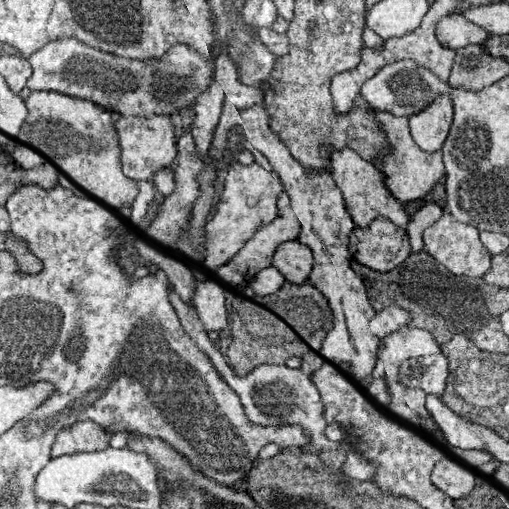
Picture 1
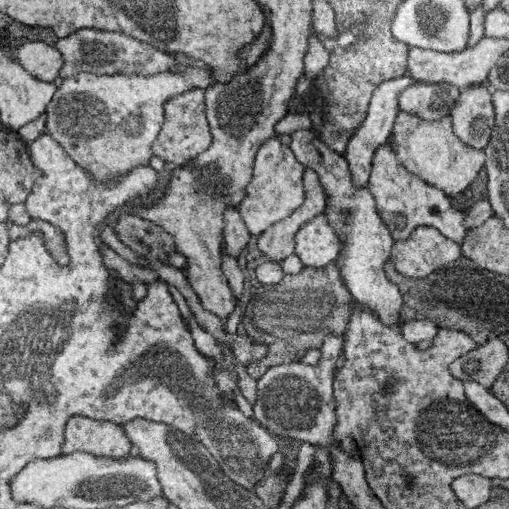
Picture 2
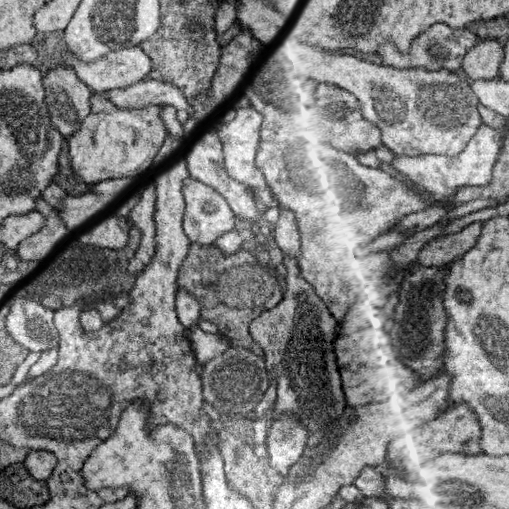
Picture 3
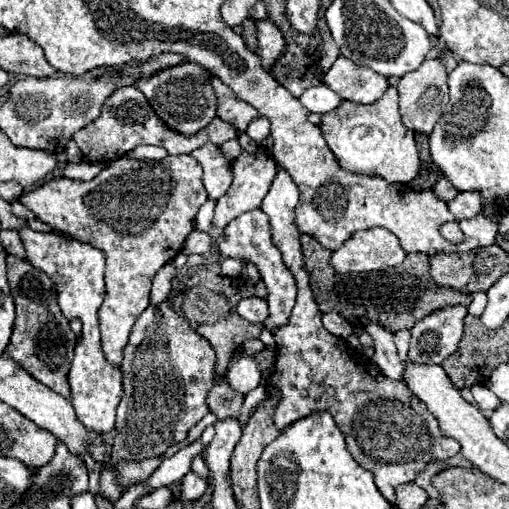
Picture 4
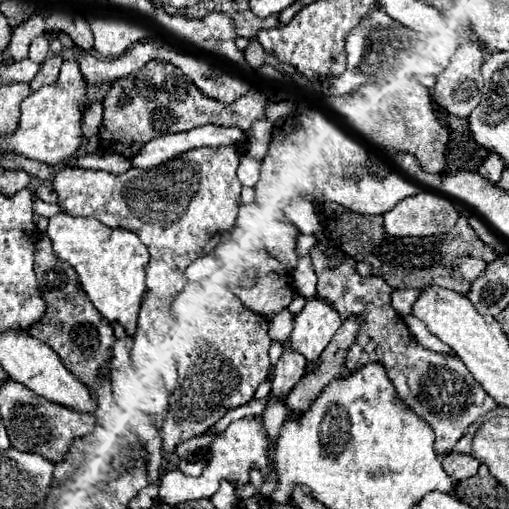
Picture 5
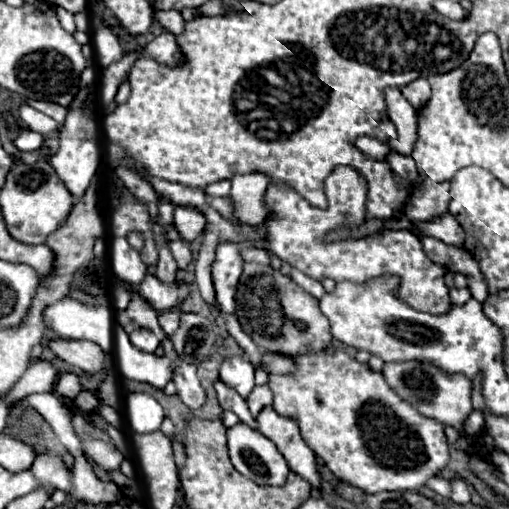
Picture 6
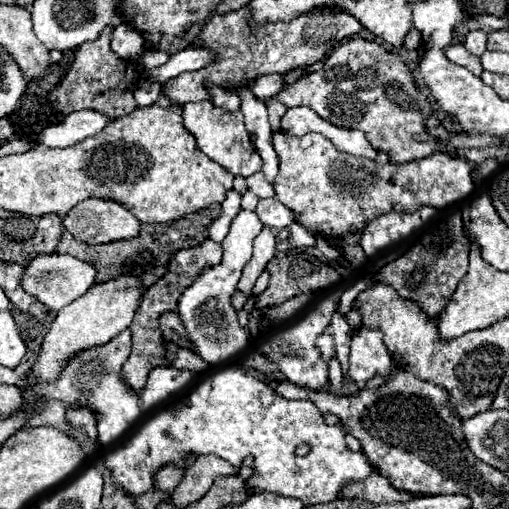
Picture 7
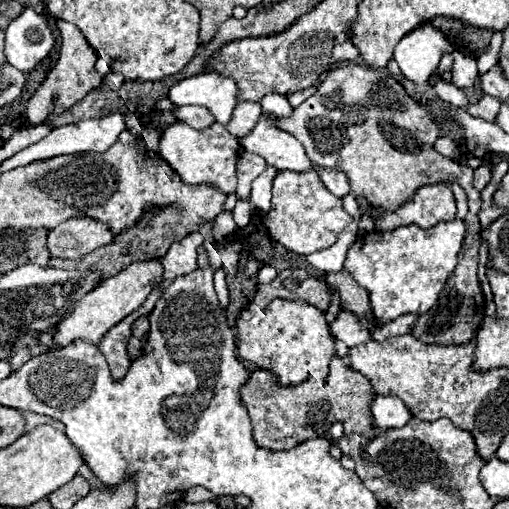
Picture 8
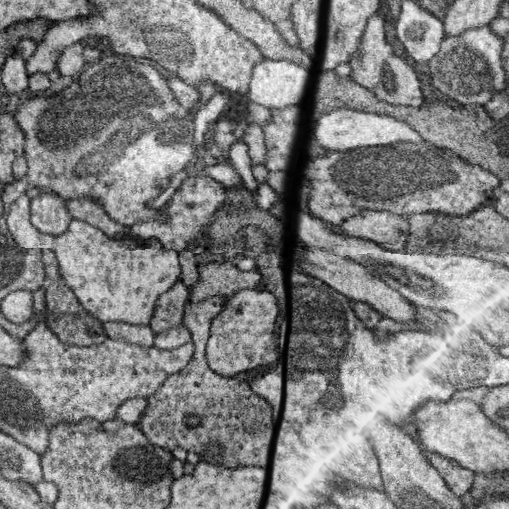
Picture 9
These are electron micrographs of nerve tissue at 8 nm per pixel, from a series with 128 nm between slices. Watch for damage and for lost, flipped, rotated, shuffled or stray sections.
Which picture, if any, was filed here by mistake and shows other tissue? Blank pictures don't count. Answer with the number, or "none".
6

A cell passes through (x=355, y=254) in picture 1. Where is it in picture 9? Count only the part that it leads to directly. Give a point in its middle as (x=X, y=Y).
(x=387, y=230)

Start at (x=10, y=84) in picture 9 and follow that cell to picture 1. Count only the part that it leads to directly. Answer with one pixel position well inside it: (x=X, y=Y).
(x=16, y=70)

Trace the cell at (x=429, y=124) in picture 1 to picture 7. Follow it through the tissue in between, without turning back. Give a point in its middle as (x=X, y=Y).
(x=13, y=26)

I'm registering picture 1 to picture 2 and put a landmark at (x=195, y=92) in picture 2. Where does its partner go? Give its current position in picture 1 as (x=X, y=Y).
(x=164, y=106)

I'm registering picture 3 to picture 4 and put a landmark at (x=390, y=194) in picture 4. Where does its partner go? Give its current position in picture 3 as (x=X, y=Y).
(x=97, y=188)

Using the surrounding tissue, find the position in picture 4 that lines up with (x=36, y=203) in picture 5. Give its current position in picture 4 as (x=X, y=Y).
(x=1, y=212)

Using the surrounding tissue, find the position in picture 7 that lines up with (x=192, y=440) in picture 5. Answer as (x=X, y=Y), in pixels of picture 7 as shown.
(x=319, y=408)

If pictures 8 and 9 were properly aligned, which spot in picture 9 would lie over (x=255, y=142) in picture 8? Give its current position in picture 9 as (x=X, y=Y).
(x=244, y=139)

